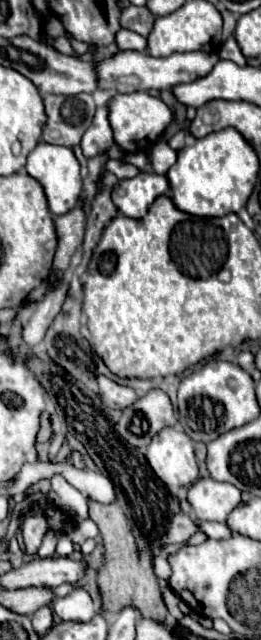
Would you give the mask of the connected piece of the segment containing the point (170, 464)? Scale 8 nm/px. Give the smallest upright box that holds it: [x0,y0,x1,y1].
[147,428,199,490]

